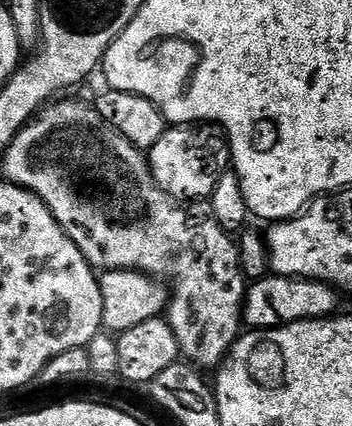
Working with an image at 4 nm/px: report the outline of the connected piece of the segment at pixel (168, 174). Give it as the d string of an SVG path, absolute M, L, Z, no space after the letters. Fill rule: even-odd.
M174 125L167 129L148 152L150 172L164 194L175 201L209 200L216 181L231 166L230 144L217 125Z

